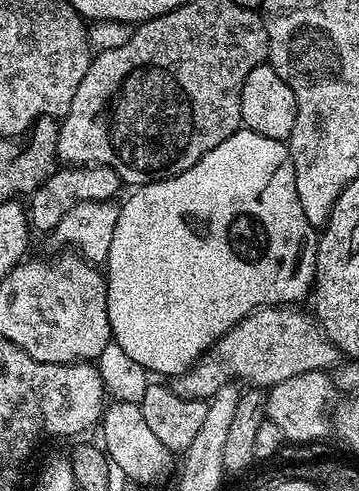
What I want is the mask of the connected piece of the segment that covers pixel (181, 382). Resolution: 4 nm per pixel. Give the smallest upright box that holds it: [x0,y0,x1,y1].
[171,305,339,400]

